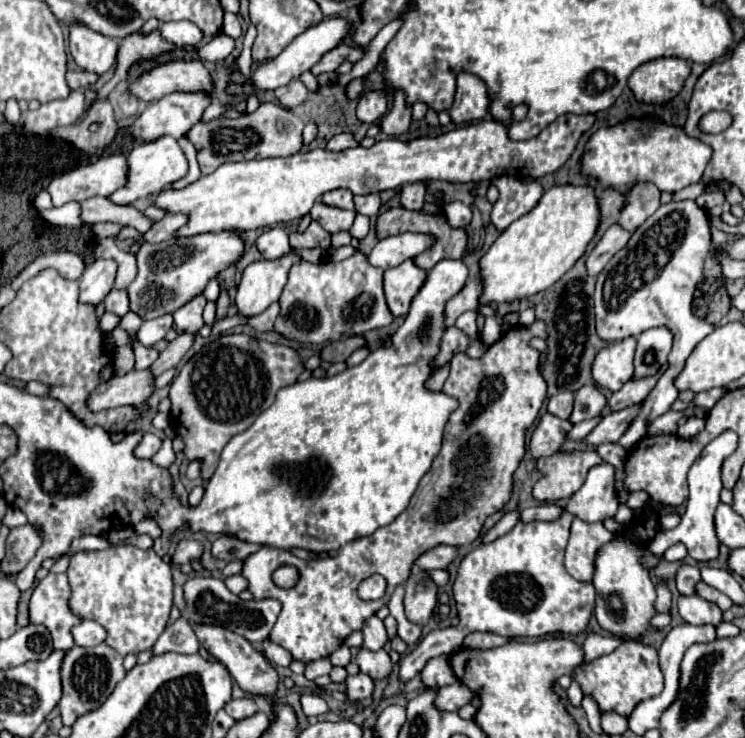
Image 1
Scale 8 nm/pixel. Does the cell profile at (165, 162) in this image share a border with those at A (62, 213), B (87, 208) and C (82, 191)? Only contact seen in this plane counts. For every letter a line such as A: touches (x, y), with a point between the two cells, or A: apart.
A: apart
B: touches (116, 203)
C: touches (125, 175)

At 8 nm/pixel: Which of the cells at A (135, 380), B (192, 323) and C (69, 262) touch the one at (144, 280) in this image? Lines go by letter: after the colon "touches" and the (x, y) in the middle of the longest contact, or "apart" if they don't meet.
A: apart
B: touches (187, 302)
C: apart

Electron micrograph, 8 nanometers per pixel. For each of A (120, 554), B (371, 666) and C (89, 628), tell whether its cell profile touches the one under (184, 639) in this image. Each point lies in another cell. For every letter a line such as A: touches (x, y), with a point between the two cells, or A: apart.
A: touches (159, 636)
B: apart
C: apart

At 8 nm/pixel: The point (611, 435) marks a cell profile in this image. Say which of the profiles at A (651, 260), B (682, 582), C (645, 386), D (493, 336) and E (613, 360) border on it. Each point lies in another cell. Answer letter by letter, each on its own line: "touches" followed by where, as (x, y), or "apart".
A: touches (630, 423)
B: apart
C: touches (625, 407)
D: apart
E: apart

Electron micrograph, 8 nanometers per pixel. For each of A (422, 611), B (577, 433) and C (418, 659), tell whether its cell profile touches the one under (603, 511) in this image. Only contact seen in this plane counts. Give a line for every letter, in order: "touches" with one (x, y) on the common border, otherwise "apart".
A: apart
B: apart
C: touches (569, 513)

